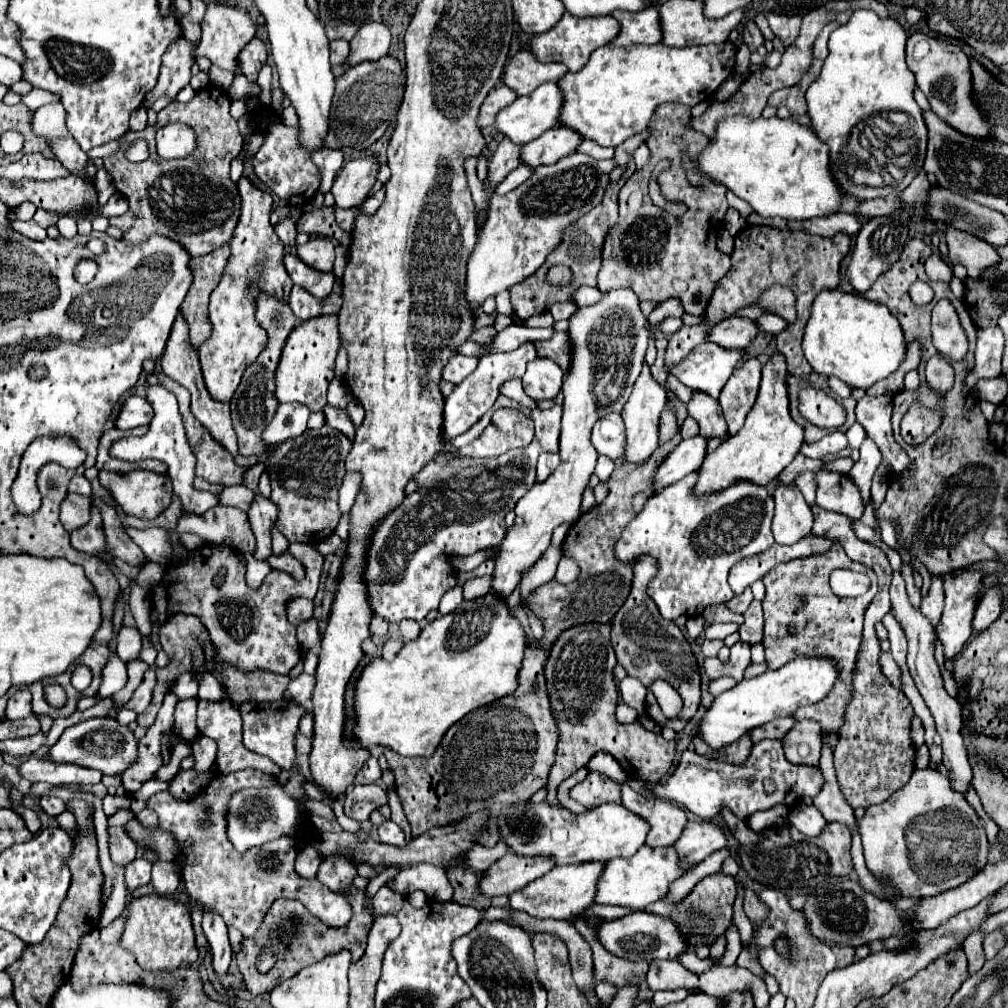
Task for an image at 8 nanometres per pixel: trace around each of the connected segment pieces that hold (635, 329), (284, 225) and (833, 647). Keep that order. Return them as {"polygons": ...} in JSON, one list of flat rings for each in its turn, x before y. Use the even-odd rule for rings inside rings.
{"polygons":[[[615,289,593,307,581,307,573,313,569,323,569,337,573,345,573,365,563,381,563,423,561,423,561,463,555,473,531,487,515,505,515,513,523,517,523,527,509,527,497,555,497,567,493,573,491,591,509,597,517,587,521,575,545,553,549,547,553,529,561,523,573,523,581,515,581,495,593,473,599,453,591,445,591,427,605,413,621,411,631,395,633,383,641,373,641,363,647,349,649,333,645,331,647,319,639,311,639,299,631,289],[619,315,629,319,627,329,617,333],[613,327,611,331,605,331]],[[289,217,281,219,281,221,275,225,275,233,279,235,279,239,281,239,285,245,295,247,295,235,297,235,297,231,295,231,295,223,293,223]],[[837,543,835,549,829,549,827,553,795,559,777,565,771,569,765,577,765,599,763,599,763,613,765,613,765,635,763,635,763,645,765,645,765,659,769,669,779,669,791,659,795,659,799,653,805,655,827,655,839,663,841,677,831,689,831,693,815,703,807,705,803,709,797,709,793,713,795,719,815,719,819,721,821,729,825,735,837,733,841,723,843,723,843,711,845,705,851,697,851,673,855,667,857,651,861,645,861,631,863,631,863,613,873,601,877,593,877,577,873,570,865,567,860,562,851,561,845,553,843,547],[833,569,851,569,851,571,861,571,869,575,871,579,871,589,869,593,861,597,837,597,831,587,829,587,829,573],[805,597,805,603,799,599],[789,625,795,625,795,633,789,633]]]}

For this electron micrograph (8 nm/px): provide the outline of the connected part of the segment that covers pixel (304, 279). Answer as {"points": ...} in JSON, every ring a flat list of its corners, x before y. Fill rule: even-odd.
{"points":[[285,253,283,263,291,281,309,291,313,297,323,299,331,293,335,281,333,273,319,273,317,269,307,269,307,265,303,265,303,261,299,261,299,257,295,257,293,253]]}

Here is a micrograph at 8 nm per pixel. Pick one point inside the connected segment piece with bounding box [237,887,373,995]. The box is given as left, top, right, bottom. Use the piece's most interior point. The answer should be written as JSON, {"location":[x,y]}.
{"location":[310,941]}

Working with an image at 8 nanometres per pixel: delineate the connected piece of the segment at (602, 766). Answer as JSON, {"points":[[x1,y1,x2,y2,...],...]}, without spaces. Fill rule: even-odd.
{"points":[[597,753,589,765,587,765,589,771,597,771,597,773,603,773,607,775,609,779,617,781,617,783,625,783,627,781,627,773,623,773,619,761,615,761,615,757,611,757,609,753]]}

